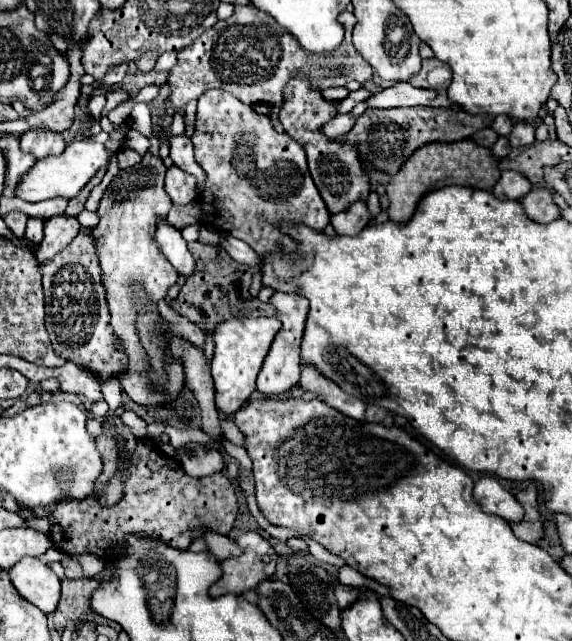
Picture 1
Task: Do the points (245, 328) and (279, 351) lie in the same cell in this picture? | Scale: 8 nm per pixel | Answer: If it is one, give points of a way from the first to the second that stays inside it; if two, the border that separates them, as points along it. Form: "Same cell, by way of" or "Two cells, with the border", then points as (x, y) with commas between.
Two cells, with the border (257, 393), (256, 380), (258, 374), (282, 326), (280, 320), (275, 316)

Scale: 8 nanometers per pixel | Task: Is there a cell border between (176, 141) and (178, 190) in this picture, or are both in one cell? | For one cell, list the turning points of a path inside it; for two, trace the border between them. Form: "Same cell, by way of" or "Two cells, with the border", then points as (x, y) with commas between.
Two cells, with the border (174, 164), (180, 167), (182, 171), (186, 171), (187, 174), (193, 175), (197, 179), (198, 193)

